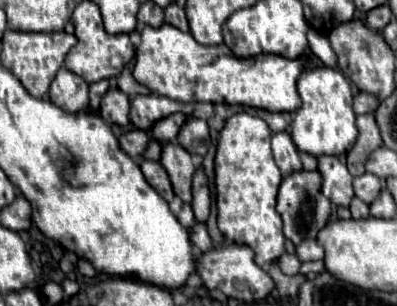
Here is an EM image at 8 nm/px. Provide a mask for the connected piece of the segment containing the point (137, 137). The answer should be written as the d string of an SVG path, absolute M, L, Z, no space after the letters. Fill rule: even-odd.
M140 129L128 131L128 133L124 133L124 135L118 139L120 149L122 149L126 155L130 155L132 159L140 159L140 157L142 157L148 141L150 141L148 135L146 135L144 131L140 131Z

